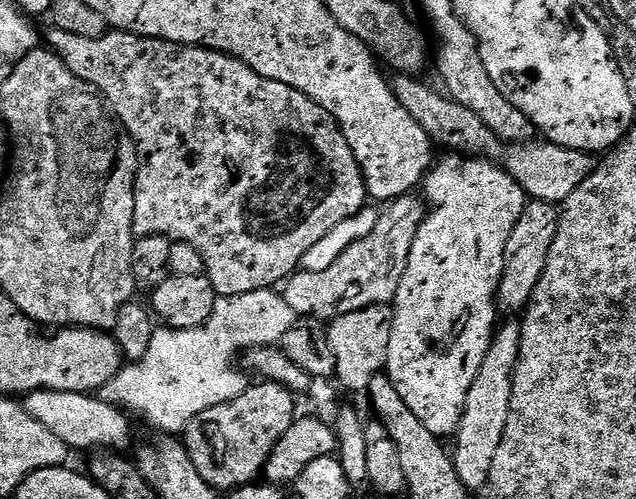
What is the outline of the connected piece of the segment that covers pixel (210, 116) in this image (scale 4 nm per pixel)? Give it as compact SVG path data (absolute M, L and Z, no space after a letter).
M53 28L47 30L47 34L44 34L45 45L53 50L61 62L65 62L77 78L87 82L109 103L121 122L122 129L130 133L137 145L144 165L139 169L138 187L134 190L135 235L143 238L164 236L170 239L171 243L192 244L192 248L200 252L206 265L205 275L219 296L231 298L244 292L269 290L285 283L301 267L304 252L308 252L312 244L324 240L324 236L328 236L328 232L332 232L336 224L348 220L348 216L356 216L356 212L360 212L363 206L367 205L366 177L362 174L352 148L348 148L348 140L344 140L344 132L338 127L338 121L304 92L288 88L288 84L280 84L280 80L268 80L248 68L248 64L227 54L206 50L202 46L181 46L168 40L145 38L125 32L107 32L96 40L88 40L88 36L76 36L73 32Z

